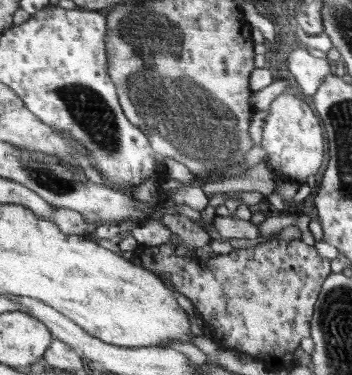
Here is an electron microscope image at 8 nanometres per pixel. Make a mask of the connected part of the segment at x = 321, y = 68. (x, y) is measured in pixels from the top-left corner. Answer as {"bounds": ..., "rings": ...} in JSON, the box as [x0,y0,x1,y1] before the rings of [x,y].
{"bounds":[288,46,334,96],"rings":[[[304,46],[294,49],[288,57],[288,68],[301,92],[307,96],[314,96],[325,78],[334,74],[334,65],[326,57],[312,56]]]}

